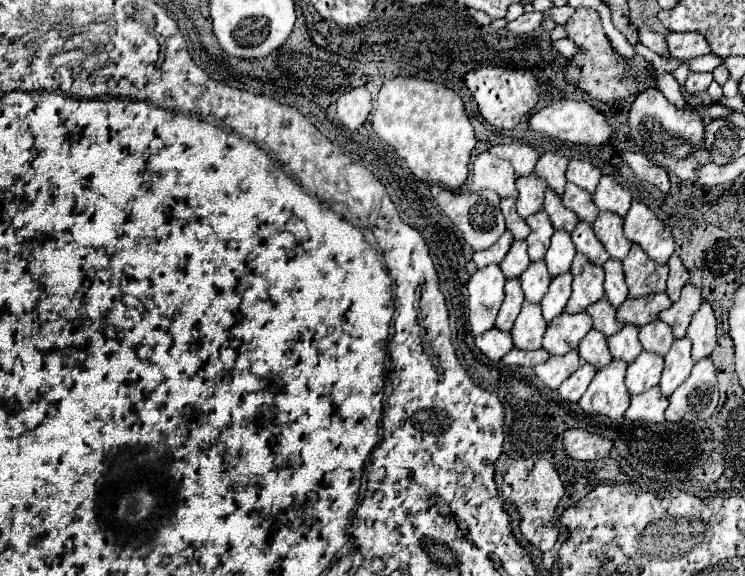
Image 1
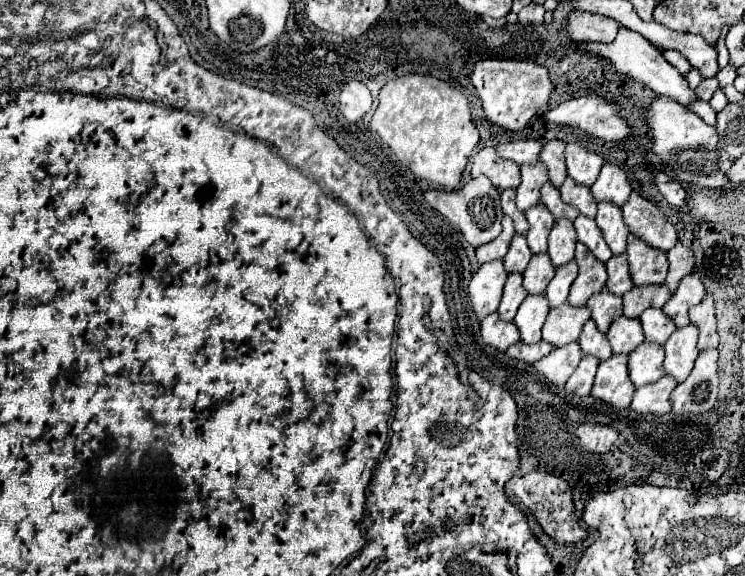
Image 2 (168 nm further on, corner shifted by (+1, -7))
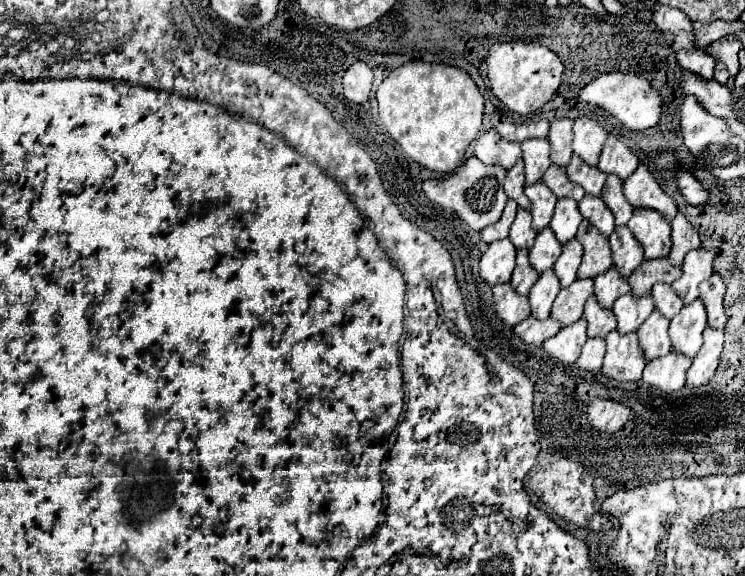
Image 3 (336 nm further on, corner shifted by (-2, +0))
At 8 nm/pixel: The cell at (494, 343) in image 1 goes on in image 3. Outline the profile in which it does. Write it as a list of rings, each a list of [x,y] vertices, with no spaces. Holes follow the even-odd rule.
[[[509,282],[497,284],[493,288],[493,302],[495,302],[497,316],[507,326],[515,326],[517,322],[525,320],[531,314],[531,310],[529,310],[529,298],[521,296],[519,292],[515,292]]]

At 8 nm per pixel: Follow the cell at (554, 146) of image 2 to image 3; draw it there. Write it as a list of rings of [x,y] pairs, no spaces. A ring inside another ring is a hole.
[[[561,118],[551,122],[551,130],[549,130],[549,142],[551,142],[551,162],[557,166],[567,166],[571,156],[573,156],[573,148],[571,148],[571,140],[573,140],[573,120],[571,118]]]

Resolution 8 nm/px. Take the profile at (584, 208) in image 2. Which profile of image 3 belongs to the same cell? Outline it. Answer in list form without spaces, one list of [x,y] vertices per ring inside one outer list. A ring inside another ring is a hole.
[[[573,154],[571,162],[565,166],[565,170],[569,174],[569,180],[581,184],[587,194],[591,194],[591,196],[599,196],[601,194],[601,188],[603,188],[607,176],[597,166],[589,166],[577,154]]]

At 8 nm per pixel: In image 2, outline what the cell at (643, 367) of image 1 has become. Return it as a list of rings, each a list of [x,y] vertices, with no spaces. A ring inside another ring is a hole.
[[[644,341],[638,349],[634,349],[628,361],[628,375],[634,387],[638,389],[656,383],[664,375],[662,361],[664,361],[664,351],[654,343]]]

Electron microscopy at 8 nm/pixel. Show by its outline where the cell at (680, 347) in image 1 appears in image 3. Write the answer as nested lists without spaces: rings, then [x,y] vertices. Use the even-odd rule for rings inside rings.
[[[701,298],[693,300],[693,304],[685,304],[669,326],[673,350],[689,358],[695,358],[695,354],[703,344],[701,332],[705,330],[705,326],[707,326],[707,312]]]

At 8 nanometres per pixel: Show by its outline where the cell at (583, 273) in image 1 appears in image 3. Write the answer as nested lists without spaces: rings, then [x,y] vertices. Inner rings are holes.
[[[587,220],[579,224],[577,240],[585,250],[577,278],[595,278],[613,266],[607,236],[601,236],[601,232],[597,232],[597,228],[593,228]]]

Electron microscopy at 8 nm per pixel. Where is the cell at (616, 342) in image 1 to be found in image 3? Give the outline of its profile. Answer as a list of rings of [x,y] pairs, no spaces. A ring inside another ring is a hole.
[[[627,292],[625,296],[619,296],[619,300],[613,304],[613,312],[615,318],[619,322],[617,330],[619,332],[635,332],[643,320],[653,312],[653,296],[645,294],[641,298],[635,298],[631,292]]]

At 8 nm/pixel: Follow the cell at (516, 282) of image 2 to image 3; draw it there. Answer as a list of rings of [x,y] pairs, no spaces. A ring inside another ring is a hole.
[[[517,250],[517,266],[515,266],[513,276],[511,276],[511,286],[513,286],[519,294],[527,296],[537,278],[539,278],[539,274],[537,274],[535,268],[529,264],[529,250]]]

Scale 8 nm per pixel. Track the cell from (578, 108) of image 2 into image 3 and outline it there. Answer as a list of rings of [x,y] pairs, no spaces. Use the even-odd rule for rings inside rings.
[[[611,72],[611,74],[601,74],[595,78],[591,84],[587,84],[581,94],[581,102],[597,104],[611,112],[621,124],[625,124],[629,130],[645,130],[657,126],[661,118],[661,96],[657,90],[651,88],[649,80],[645,80],[639,74],[623,74],[623,72]]]

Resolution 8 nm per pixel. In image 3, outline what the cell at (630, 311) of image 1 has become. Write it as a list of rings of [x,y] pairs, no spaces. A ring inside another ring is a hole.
[[[661,258],[661,260],[643,260],[637,268],[637,272],[633,272],[633,276],[629,276],[629,284],[631,284],[631,292],[635,296],[643,296],[645,292],[649,292],[653,288],[653,284],[657,282],[675,282],[681,276],[681,268],[673,266],[669,258]]]

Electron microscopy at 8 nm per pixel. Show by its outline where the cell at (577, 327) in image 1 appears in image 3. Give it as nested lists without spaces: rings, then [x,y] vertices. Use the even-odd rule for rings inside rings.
[[[577,278],[569,288],[561,288],[551,310],[551,318],[567,326],[583,316],[583,304],[593,294],[593,280]]]

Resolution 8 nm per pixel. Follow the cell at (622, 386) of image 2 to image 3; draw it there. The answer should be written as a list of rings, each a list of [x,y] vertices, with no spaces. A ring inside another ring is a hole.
[[[613,330],[605,340],[607,354],[603,360],[603,374],[621,382],[637,382],[645,368],[641,344],[637,344],[637,332],[619,334]]]

